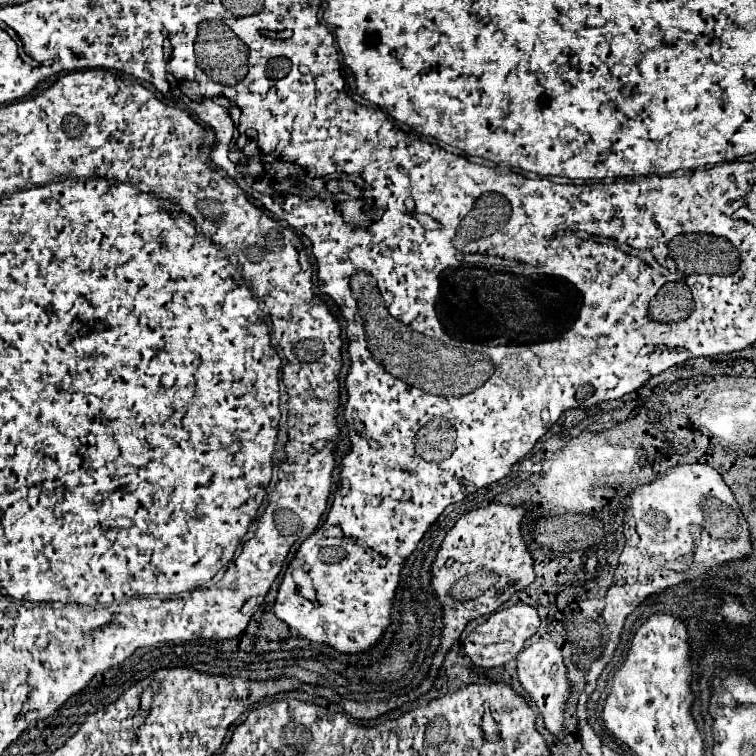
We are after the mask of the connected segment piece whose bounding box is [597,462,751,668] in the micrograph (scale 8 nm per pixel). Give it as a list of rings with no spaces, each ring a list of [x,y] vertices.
[[[709,464],[671,466],[663,476],[633,488],[625,500],[623,532],[627,542],[617,566],[617,570],[623,570],[623,584],[617,580],[605,594],[607,608],[602,618],[610,635],[597,658],[597,668],[609,662],[627,614],[633,612],[643,598],[677,584],[679,572],[691,570],[691,578],[697,578],[727,560],[739,560],[751,552],[749,530],[741,508],[721,474]]]

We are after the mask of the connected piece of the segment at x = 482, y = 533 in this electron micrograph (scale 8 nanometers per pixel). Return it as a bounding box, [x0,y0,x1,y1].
[431,504,535,622]

